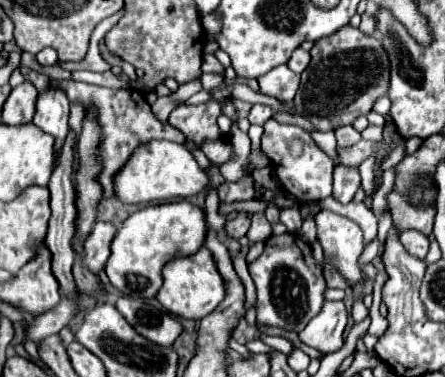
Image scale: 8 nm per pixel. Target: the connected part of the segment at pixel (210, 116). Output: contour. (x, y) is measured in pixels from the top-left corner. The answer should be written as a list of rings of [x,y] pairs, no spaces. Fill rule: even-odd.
[[[222,87],[212,93],[212,99],[204,105],[178,105],[170,117],[168,123],[176,129],[180,129],[186,139],[192,139],[196,145],[200,145],[204,139],[218,139],[222,133],[216,125],[218,115],[222,113],[222,103],[232,97],[230,87]]]

